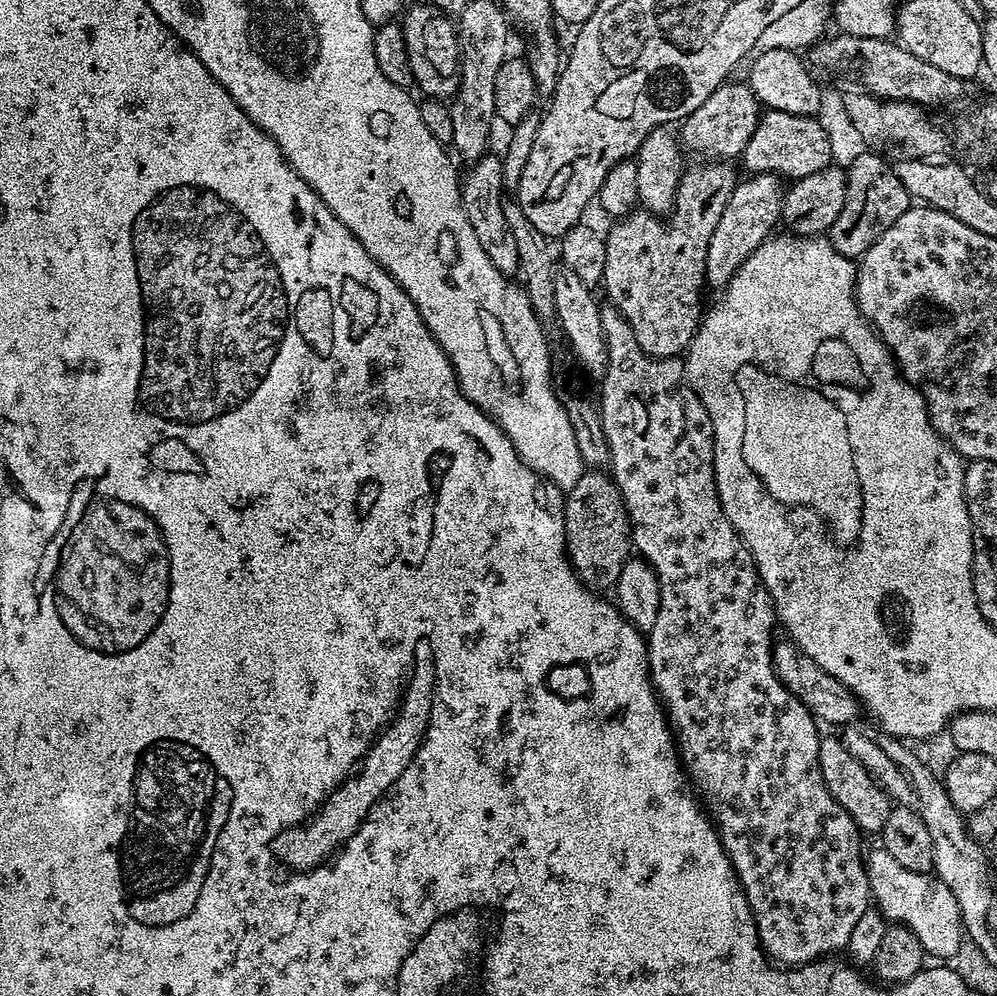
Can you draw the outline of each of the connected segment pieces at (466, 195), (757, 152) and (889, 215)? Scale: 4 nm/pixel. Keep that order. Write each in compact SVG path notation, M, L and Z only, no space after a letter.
M476 162L468 173L463 173L460 181L460 201L466 210L466 218L470 218L470 226L474 226L474 238L478 238L478 246L486 250L486 258L494 262L494 266L503 276L512 278L520 271L518 266L518 249L514 242L514 234L510 234L510 226L506 226L506 214L502 214L505 204L503 184L503 166L500 162L484 164Z
M765 111L742 153L747 171L752 174L774 172L781 178L794 181L806 178L806 174L818 174L818 170L829 167L833 163L832 140L820 122L815 116Z
M864 151L868 152L858 153L853 158L852 165L847 165L846 198L842 202L838 218L834 218L834 226L826 233L834 250L849 258L863 256L864 251L875 240L882 238L882 234L886 234L886 230L890 230L890 226L894 226L894 222L898 222L898 218L902 218L902 214L906 214L910 207L908 191L906 186L902 186L895 167L891 163L888 165L882 157L875 156L872 153L875 151Z

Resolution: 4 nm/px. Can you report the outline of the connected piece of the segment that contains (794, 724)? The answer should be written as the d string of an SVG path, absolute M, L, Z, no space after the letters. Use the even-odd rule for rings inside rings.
M611 306L601 307L600 317L606 338L608 361L606 362L606 374L599 385L601 388L598 411L600 425L608 443L610 475L615 480L628 511L632 527L632 547L638 556L656 572L658 586L661 588L658 618L655 619L653 628L646 632L648 675L652 677L652 687L656 689L657 697L674 733L684 771L702 800L702 795L704 795L703 803L706 805L706 811L716 833L720 835L720 841L734 866L736 877L740 879L740 886L748 899L748 905L756 923L760 947L764 949L765 956L769 961L780 966L811 964L813 960L831 957L836 954L832 952L838 951L839 948L840 951L847 949L858 918L861 918L870 907L872 891L868 881L866 856L862 848L860 852L862 833L860 827L854 822L854 818L850 818L850 814L846 814L846 810L842 810L842 806L834 802L830 790L826 790L826 782L818 766L818 746L822 732L818 727L816 717L812 715L810 709L802 706L797 696L790 695L786 686L776 677L776 671L772 665L774 647L772 631L778 628L776 607L758 574L756 563L750 550L744 544L744 539L736 533L720 505L720 495L716 489L714 434L710 414L706 414L706 406L702 406L698 394L688 384L683 359L667 356L666 359L660 360L656 356L647 356L642 346L638 346L634 332L630 330L626 318L618 309Z

